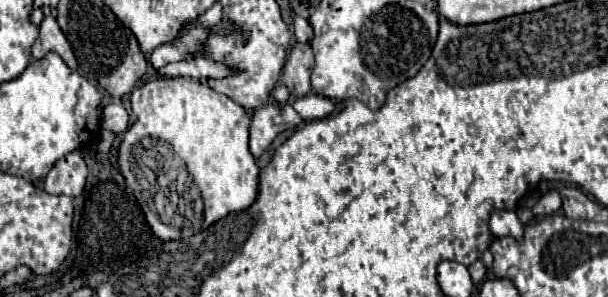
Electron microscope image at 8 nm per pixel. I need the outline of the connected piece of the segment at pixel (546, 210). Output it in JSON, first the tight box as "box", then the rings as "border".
{"box":[533,191,561,215],"border":[[[549,191],[533,205],[533,215],[551,215],[561,209],[561,195],[559,191]]]}

